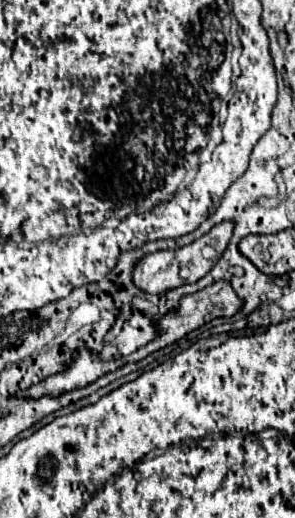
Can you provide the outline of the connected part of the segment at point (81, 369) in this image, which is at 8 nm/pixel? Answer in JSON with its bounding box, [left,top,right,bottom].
[17,349,109,399]

